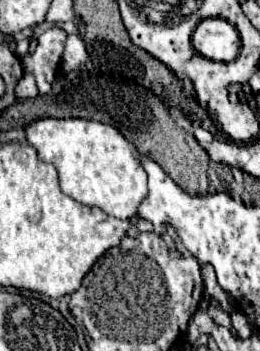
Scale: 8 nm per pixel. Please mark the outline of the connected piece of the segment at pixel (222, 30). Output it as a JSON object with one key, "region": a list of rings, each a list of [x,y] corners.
{"region":[[[205,18],[197,24],[191,44],[209,60],[231,62],[239,54],[241,38],[231,22],[223,18]]]}

